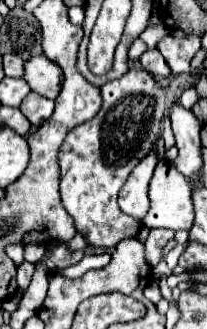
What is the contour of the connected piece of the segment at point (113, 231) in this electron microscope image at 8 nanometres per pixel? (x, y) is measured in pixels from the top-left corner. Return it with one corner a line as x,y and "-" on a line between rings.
130,69
124,77
102,87
102,109
98,115
74,127
58,151
60,195
74,219
76,231
94,247
116,247
126,237
136,237
142,223
118,207
118,191
138,157
144,157
160,137
166,97
160,83
144,69

